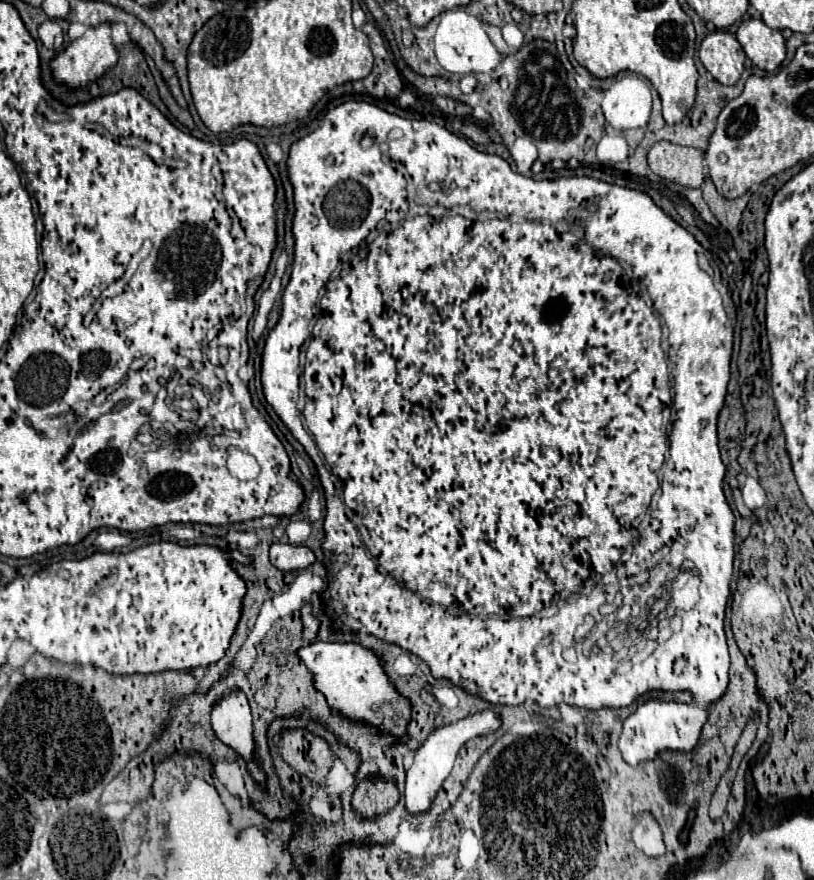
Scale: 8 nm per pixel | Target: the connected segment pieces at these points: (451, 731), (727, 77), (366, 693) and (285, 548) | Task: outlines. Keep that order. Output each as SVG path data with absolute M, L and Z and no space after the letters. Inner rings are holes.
M483 710L483 712L477 712L477 714L469 714L465 716L463 720L457 720L453 724L447 724L443 728L437 728L435 732L431 732L427 736L427 740L421 744L421 748L415 752L415 762L413 766L407 770L407 788L405 788L405 810L411 814L411 816L419 816L419 814L425 814L429 812L441 784L445 782L445 778L451 774L451 768L453 768L453 762L457 758L457 752L459 748L475 738L475 736L487 736L487 734L493 734L501 728L501 716L495 712L495 710Z
M711 32L699 48L699 58L707 72L721 84L737 84L745 64L745 52L731 32Z
M313 642L299 650L299 658L305 662L314 676L314 686L321 692L333 714L341 714L355 722L355 708L369 708L375 700L399 696L391 684L381 658L375 650L365 648L359 642Z
M273 544L271 564L279 570L303 570L315 562L315 554L307 546L291 546L291 544Z

